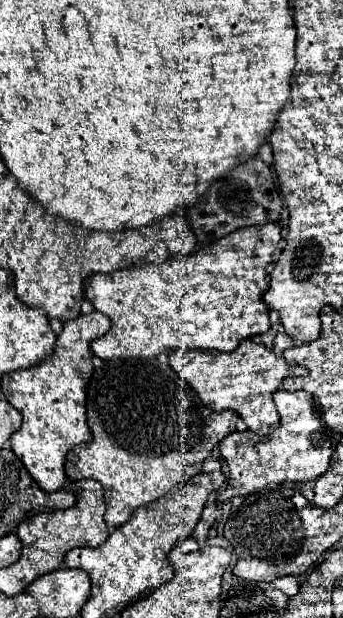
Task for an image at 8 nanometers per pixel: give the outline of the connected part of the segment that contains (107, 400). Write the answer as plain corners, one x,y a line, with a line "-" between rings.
159,359
107,361
101,369
93,371
87,385
87,425
93,439
89,443
75,445
67,453
65,473
73,481
87,477
97,479
105,487
105,523
109,529
117,529
135,513
135,509
157,501
175,485
201,473
205,457
223,437
235,431
237,419
239,415
235,411
217,413
205,407
189,383
185,383
171,365
161,363

